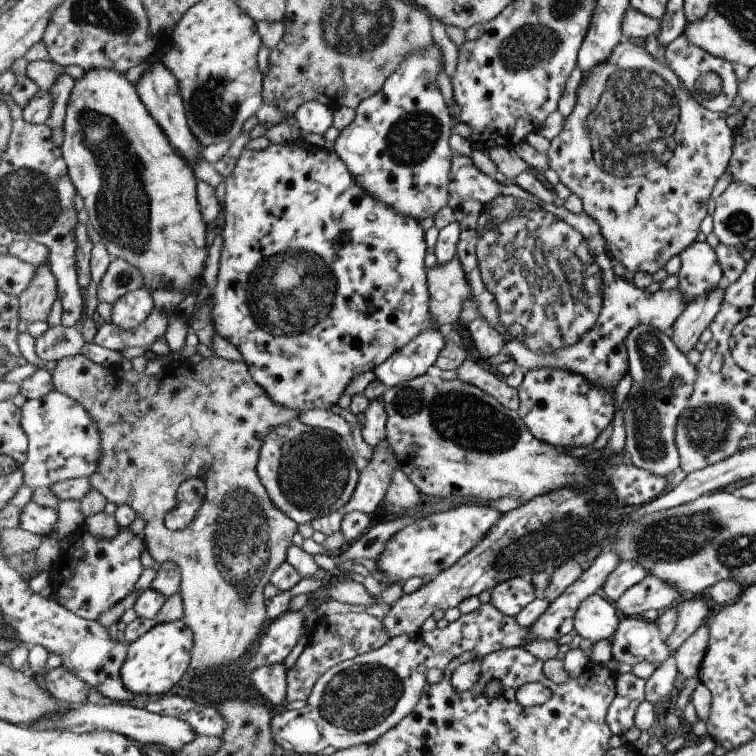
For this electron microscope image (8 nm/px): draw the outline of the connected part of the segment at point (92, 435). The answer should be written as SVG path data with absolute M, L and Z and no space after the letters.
M53 391L46 398L29 399L22 406L22 426L28 437L29 451L27 463L22 467L24 484L33 490L51 488L64 481L73 481L77 478L91 478L100 468L104 458L102 449L102 432L92 415L75 399L60 391Z

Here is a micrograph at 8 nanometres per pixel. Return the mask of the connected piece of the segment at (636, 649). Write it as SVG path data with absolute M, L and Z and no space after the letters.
M625 616L612 640L612 644L614 659L618 662L628 663L632 668L637 664L648 661L659 669L672 656L672 651L662 638L659 626L654 622L647 622L640 616Z

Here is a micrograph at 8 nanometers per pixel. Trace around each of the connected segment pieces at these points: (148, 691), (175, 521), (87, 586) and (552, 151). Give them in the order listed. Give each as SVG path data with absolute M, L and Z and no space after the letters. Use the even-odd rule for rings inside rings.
M184 620L157 624L150 632L142 635L128 648L128 658L121 670L121 681L135 695L156 697L170 694L181 682L192 664L194 633ZM143 694L143 695L142 695Z
M199 477L182 482L175 493L177 506L166 517L166 526L172 532L188 528L197 518L200 506L206 501L206 482Z
M86 522L74 534L61 542L62 552L55 563L57 567L56 600L83 619L98 620L135 590L143 574L141 554L146 548L143 536L131 534L128 529L113 540L100 540L92 536Z
M624 40L612 60L598 65L592 69L591 73L585 73L585 78L578 91L578 102L574 112L566 119L563 132L551 142L547 156L550 167L558 174L560 182L581 199L584 206L583 212L593 218L596 224L599 224L606 241L608 256L619 261L625 269L631 272L645 272L652 275L664 269L673 256L680 256L696 242L696 238L699 238L701 222L705 220L707 210L709 210L707 206L709 206L711 190L715 181L726 172L732 154L735 134L734 131L727 128L725 119L725 113L709 111L705 106L697 103L665 60L653 58L645 50L642 42Z

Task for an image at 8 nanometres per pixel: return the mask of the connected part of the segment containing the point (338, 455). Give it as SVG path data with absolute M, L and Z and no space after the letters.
M299 417L273 430L265 438L261 455L258 474L264 486L268 488L269 497L284 514L295 519L305 530L309 529L310 524L316 519L338 511L342 512L352 501L360 480L360 472L357 472L357 466L355 466L356 455L349 440L331 430L308 426Z

